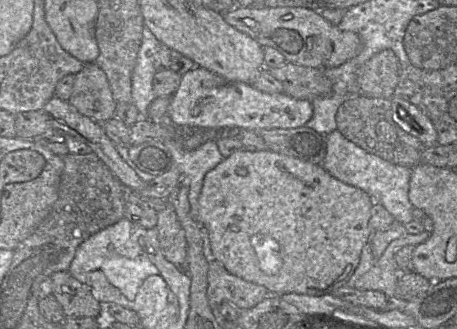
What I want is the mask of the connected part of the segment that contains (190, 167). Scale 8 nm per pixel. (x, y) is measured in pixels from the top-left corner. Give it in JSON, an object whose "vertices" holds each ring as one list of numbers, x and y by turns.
{"vertices":[[168,139,163,141,163,144,170,151,175,168,189,180,188,200,192,214,197,219,198,199,204,177,224,157,218,149,216,140,208,140,194,150,186,150,183,140,185,139]]}

